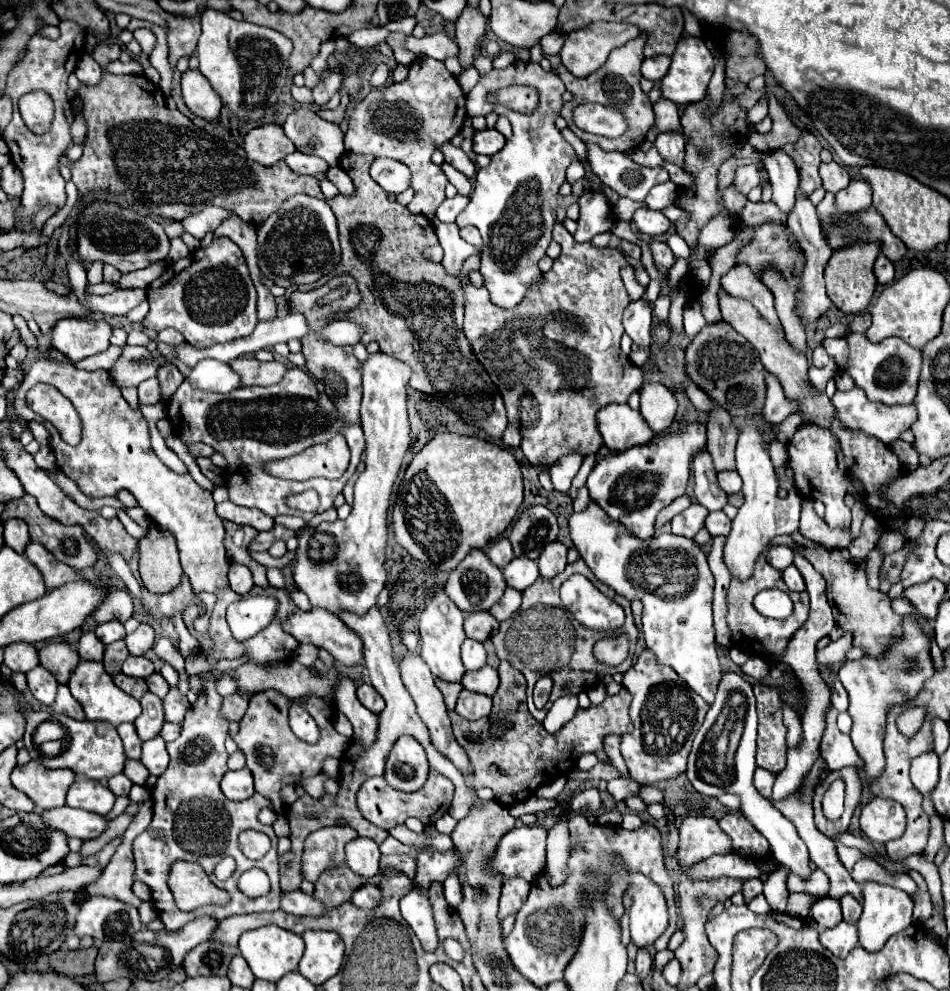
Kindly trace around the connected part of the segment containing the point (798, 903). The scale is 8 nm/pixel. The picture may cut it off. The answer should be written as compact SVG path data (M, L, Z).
M791 893L788 897L786 913L793 917L806 919L809 915L810 907L818 900L818 897L811 896L808 893Z

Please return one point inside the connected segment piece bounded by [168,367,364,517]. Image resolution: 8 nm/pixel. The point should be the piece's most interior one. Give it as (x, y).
(252, 426)

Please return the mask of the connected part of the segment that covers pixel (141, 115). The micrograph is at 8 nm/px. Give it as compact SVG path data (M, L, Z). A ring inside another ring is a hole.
M104 73L102 75L102 81L96 85L96 87L88 87L88 85L80 85L78 89L78 97L84 101L84 117L88 121L88 133L86 133L86 141L84 141L84 153L78 161L70 163L70 175L72 175L72 181L74 185L78 187L78 191L82 195L88 195L88 191L104 191L104 193L110 193L110 195L122 195L124 199L134 199L134 207L140 211L140 213L146 213L146 215L160 215L160 217L168 217L168 219L176 219L176 221L182 221L194 213L200 213L204 207L208 205L216 205L216 207L222 207L222 209L228 209L232 213L236 213L242 221L258 227L262 225L272 213L276 213L280 209L280 205L292 197L292 195L298 195L298 193L304 193L304 195L310 195L310 197L318 197L318 199L324 199L323 193L320 189L319 183L316 178L310 175L296 175L284 161L278 161L276 165L272 167L266 167L266 165L260 165L252 159L246 157L244 149L238 147L236 143L232 141L222 141L222 139L214 139L212 135L208 135L206 131L202 131L200 127L196 127L186 115L182 115L178 109L170 111L166 107L166 99L164 99L164 93L160 91L158 85L154 85L152 81L148 81L146 77L142 75L110 75L110 73Z

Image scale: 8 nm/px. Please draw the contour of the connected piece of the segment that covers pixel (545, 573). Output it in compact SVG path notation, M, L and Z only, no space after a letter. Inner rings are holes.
M560 541L548 543L544 547L544 551L538 557L538 567L540 567L540 575L542 577L556 577L558 573L564 571L566 567L566 547Z

